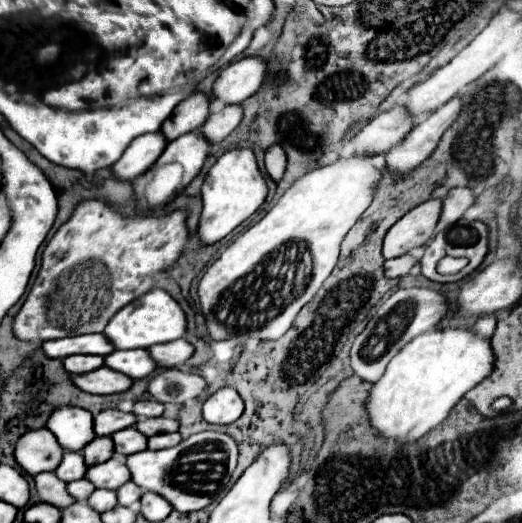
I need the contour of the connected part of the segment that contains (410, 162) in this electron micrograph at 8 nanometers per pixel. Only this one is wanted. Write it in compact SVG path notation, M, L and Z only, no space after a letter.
M462 98L446 102L442 108L432 112L424 122L420 122L404 140L400 148L392 148L386 154L386 168L396 176L402 176L416 166L420 166L438 146L442 134L454 124L462 110Z

